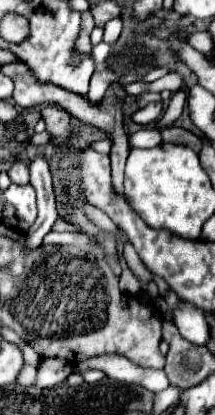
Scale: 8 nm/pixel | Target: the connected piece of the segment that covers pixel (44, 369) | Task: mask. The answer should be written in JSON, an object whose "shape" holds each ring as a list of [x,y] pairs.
{"shape":[[[43,359],[37,369],[37,387],[51,387],[63,381],[73,367],[69,363],[61,363],[59,359]]]}

